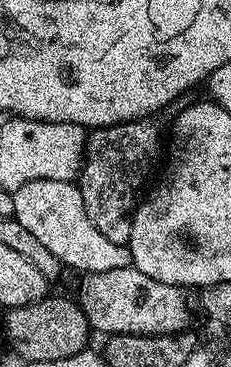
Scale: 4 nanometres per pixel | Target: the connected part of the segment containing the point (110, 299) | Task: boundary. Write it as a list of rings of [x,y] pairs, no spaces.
[[[132,266],[92,272],[81,277],[76,301],[95,333],[113,335],[170,335],[185,332],[190,320],[186,309],[187,293],[177,284],[156,282]]]

